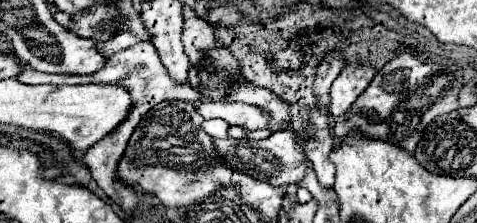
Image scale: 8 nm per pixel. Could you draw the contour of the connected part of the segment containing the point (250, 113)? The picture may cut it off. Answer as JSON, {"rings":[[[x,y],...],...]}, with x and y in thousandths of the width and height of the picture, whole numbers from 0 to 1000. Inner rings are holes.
{"rings":[[[411,462],[415,507],[428,534],[461,525],[478,561],[499,561],[512,578],[562,578],[562,507],[541,480],[520,480],[516,462]]]}

